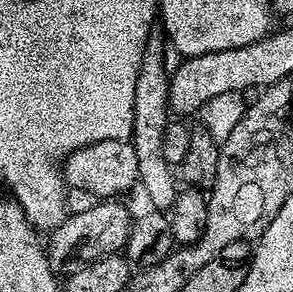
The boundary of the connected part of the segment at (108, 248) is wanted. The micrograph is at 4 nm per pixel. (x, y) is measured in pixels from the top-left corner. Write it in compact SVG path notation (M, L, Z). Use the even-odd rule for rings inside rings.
M119 199L96 200L91 203L95 205L80 213L72 212L63 218L58 227L50 230L48 237L51 238L46 238L45 248L53 272L57 275L70 275L92 265L97 259L119 253L124 248L130 237L133 216L121 202L123 201Z

